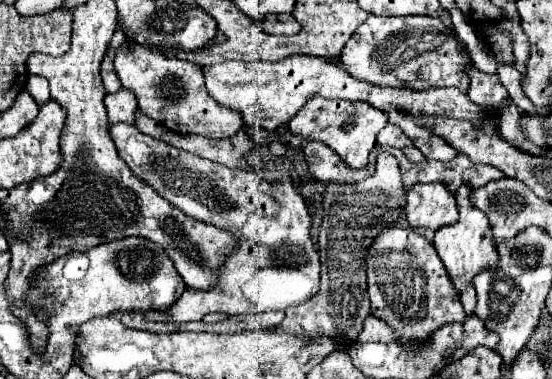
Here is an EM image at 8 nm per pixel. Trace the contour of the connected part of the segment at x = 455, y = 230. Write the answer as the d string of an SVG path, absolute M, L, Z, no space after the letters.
M461 184L459 190L455 192L457 196L457 206L459 206L459 220L447 228L439 228L439 232L435 232L435 250L439 254L439 258L443 260L453 286L461 292L465 290L473 276L479 274L481 270L485 270L487 266L495 266L499 262L499 254L495 248L495 238L491 236L491 226L489 220L483 212L479 212L477 208L473 208L469 196L471 196L473 188L471 184Z

